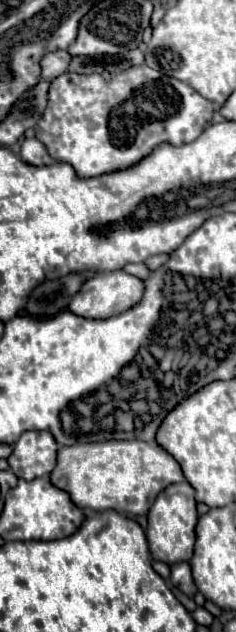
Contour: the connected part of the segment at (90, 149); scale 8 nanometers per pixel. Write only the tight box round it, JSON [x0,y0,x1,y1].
[36,64,214,178]

